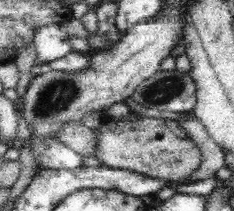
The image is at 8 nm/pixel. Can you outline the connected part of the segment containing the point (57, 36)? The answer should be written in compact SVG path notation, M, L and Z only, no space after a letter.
M50 23L41 27L34 37L36 47L36 61L49 63L56 59L61 59L71 53L69 35L63 23Z

